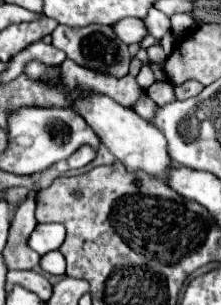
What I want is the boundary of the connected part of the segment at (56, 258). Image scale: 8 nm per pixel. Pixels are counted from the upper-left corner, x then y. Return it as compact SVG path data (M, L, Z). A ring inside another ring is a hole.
M51 251L41 257L41 267L51 275L65 275L65 257L59 251Z

